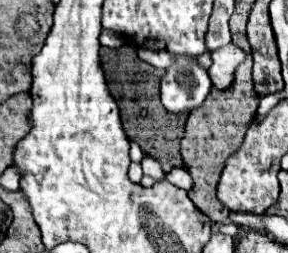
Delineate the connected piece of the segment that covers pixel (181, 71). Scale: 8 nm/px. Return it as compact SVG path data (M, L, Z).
M186 63L184 67L176 65L166 71L162 77L160 97L162 105L170 113L190 113L194 107L202 107L210 89L212 83L208 73L198 65Z

